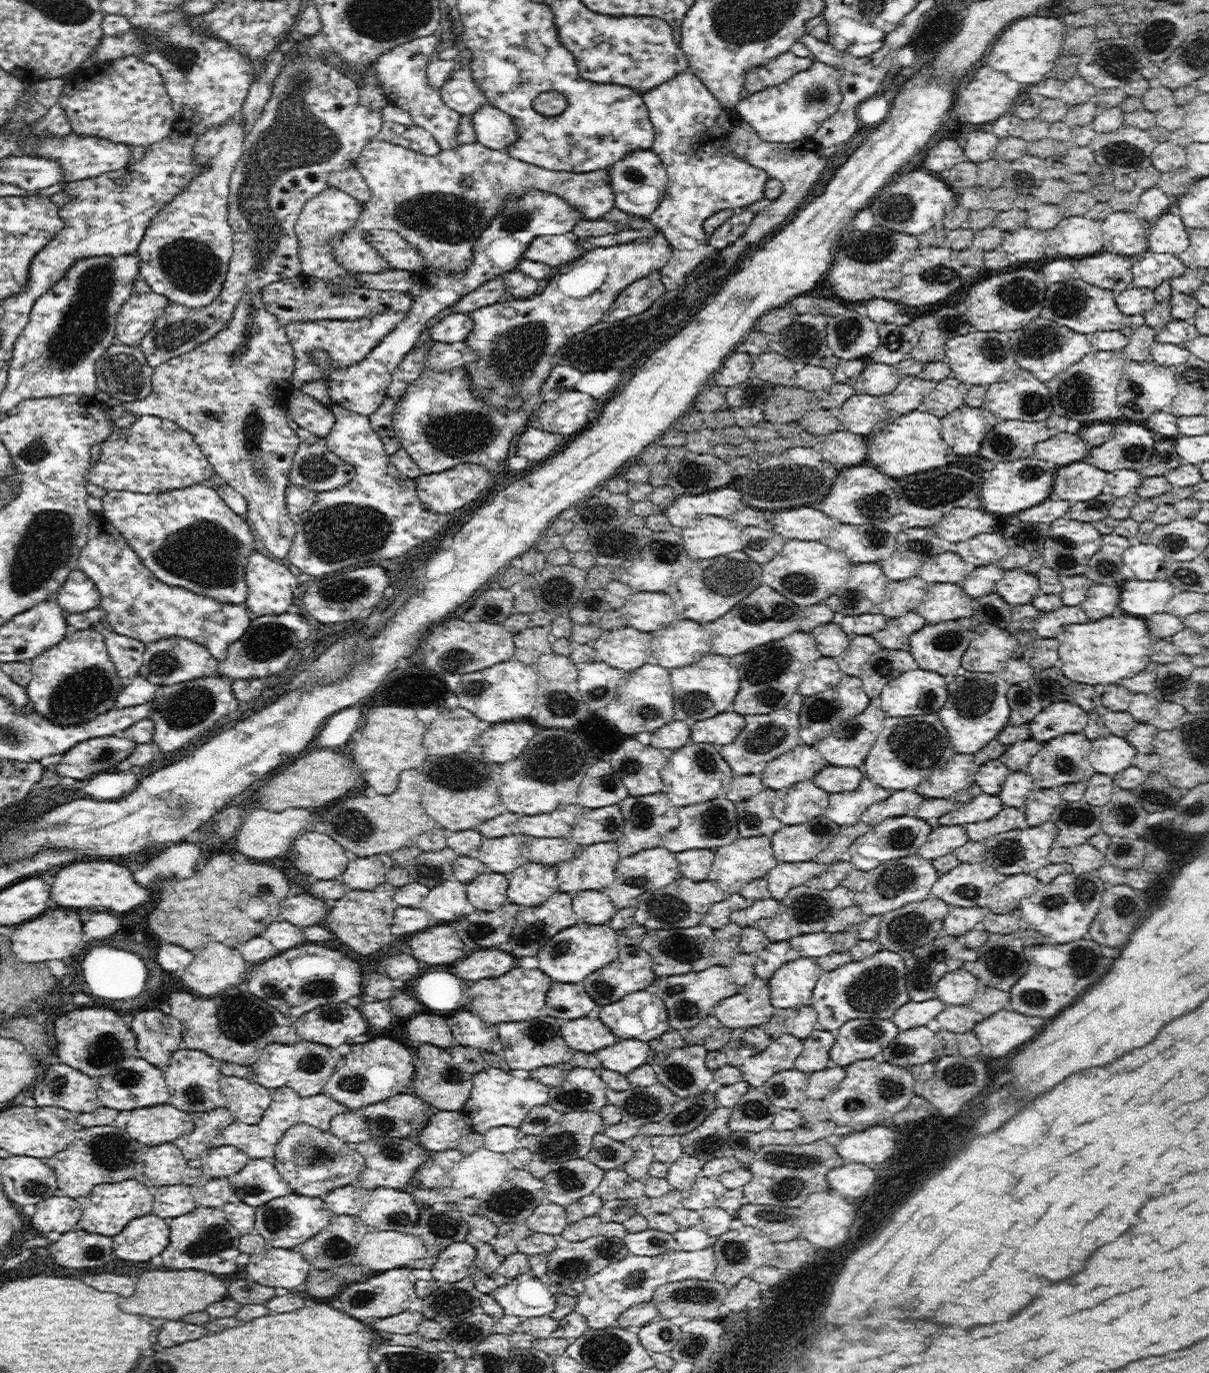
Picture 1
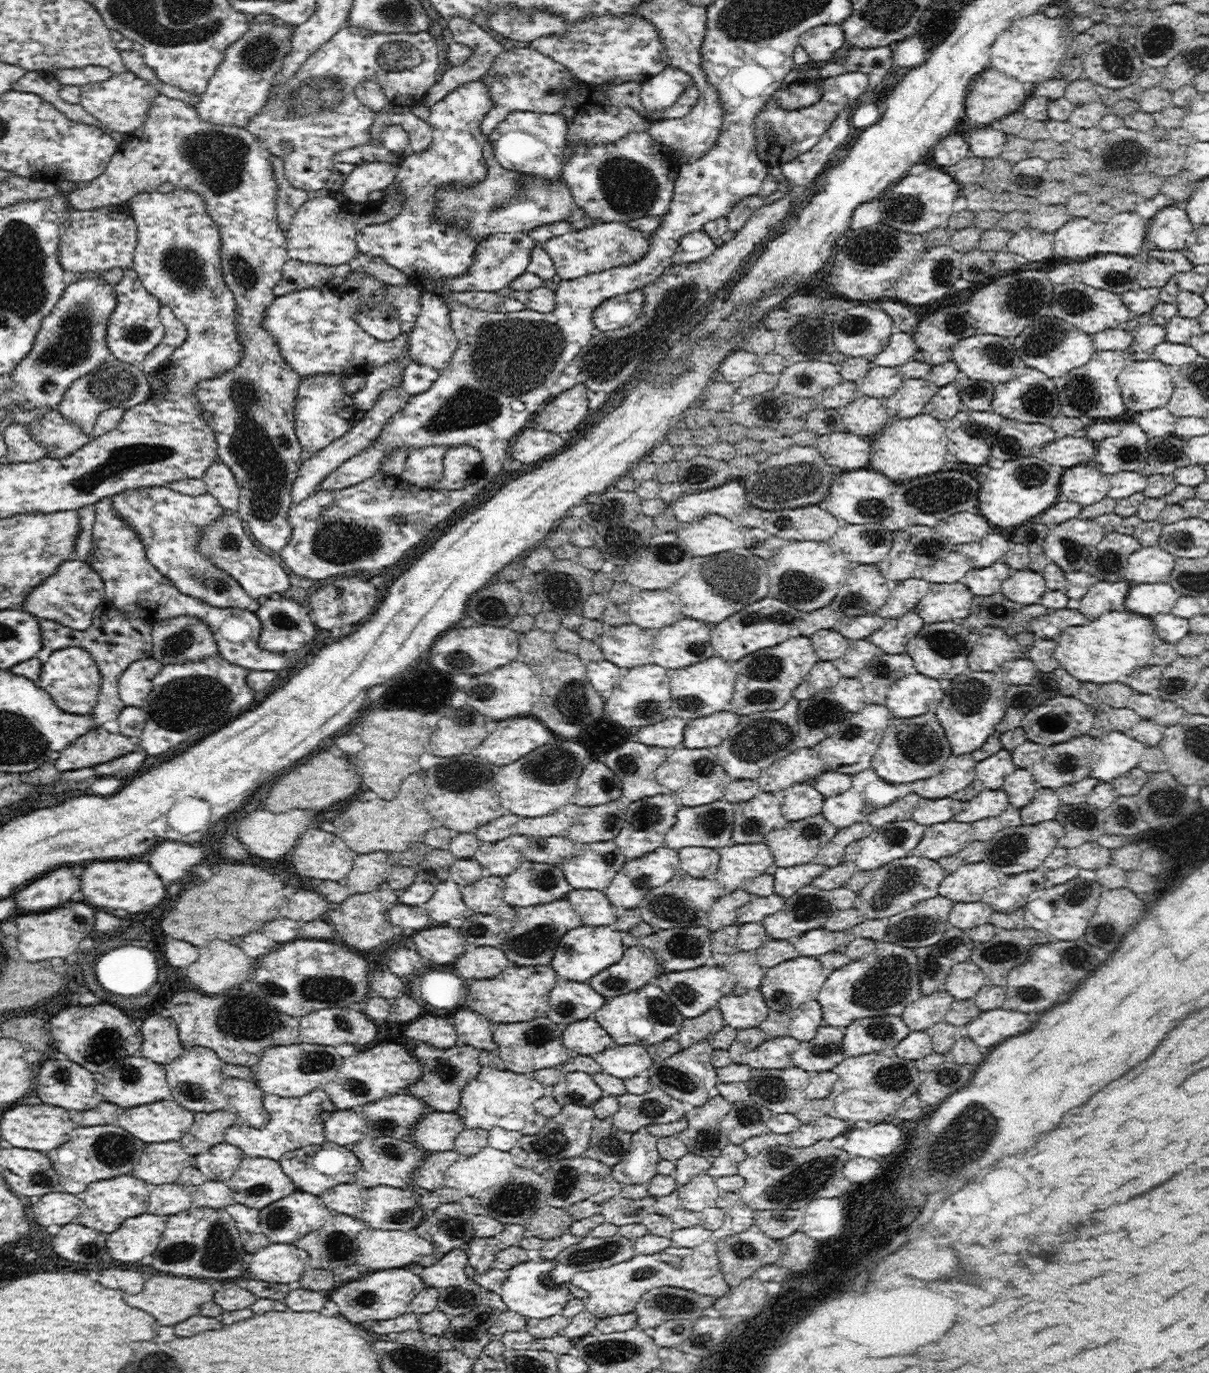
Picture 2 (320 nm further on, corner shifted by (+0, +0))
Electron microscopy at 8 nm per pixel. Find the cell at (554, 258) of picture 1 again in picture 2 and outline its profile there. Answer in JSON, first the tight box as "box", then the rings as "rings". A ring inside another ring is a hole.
{"box":[540,222,650,280],"rings":[[[603,222],[553,236],[540,246],[552,257],[556,274],[561,280],[572,280],[608,268],[628,266],[648,252],[650,241],[642,231],[628,227],[625,223]]]}

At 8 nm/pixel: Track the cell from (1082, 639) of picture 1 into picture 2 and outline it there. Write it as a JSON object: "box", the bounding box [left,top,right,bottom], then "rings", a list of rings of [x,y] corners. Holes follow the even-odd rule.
{"box":[1054,610,1158,685],"rings":[[[1128,610],[1104,612],[1092,624],[1065,628],[1059,633],[1054,638],[1057,642],[1054,657],[1072,676],[1100,685],[1120,680],[1120,676],[1126,678],[1136,668],[1146,666],[1155,649],[1154,636],[1158,634],[1152,620],[1146,616]]]}

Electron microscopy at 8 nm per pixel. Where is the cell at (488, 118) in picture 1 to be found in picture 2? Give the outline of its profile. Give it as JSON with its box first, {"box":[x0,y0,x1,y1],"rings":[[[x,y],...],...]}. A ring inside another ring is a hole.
{"box":[488,111,568,180],"rings":[[[514,111],[502,120],[496,130],[488,135],[497,162],[510,171],[560,180],[563,177],[564,153],[566,151],[566,132],[568,125],[560,113],[548,114],[532,111]]]}

